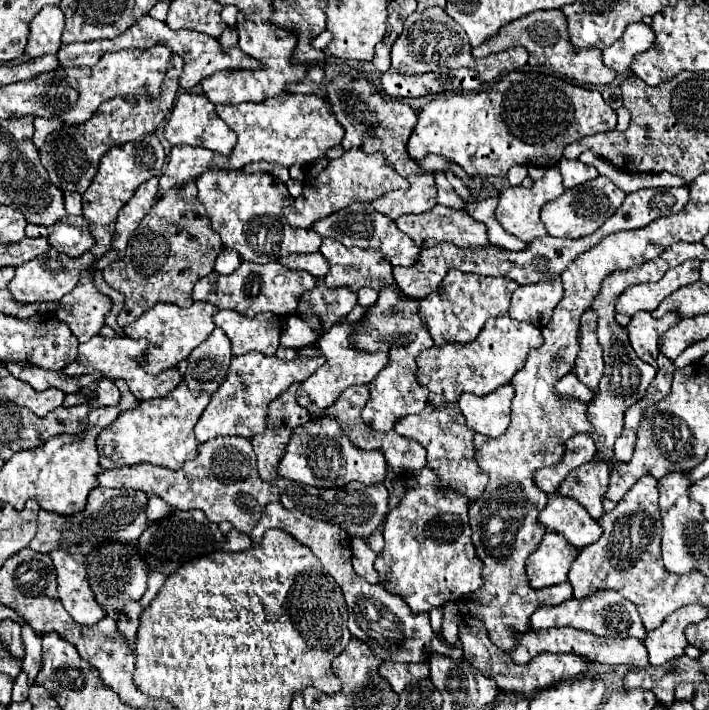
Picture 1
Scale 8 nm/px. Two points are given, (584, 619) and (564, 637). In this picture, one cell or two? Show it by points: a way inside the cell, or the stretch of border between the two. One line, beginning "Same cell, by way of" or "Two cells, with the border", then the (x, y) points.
Two cells, with the border (531, 629), (536, 631), (553, 627), (572, 627), (578, 630), (585, 630), (594, 634), (594, 636), (612, 638), (634, 637), (644, 641)

